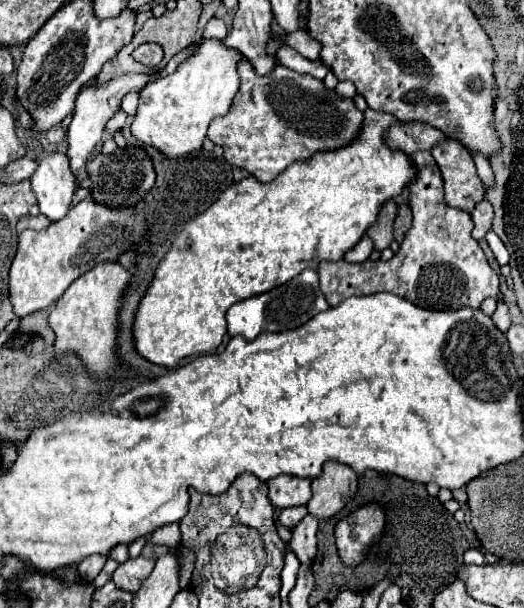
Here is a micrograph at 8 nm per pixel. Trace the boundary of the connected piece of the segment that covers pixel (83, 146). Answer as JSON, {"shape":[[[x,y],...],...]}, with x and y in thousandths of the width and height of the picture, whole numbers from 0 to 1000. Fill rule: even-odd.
{"shape":[[[242,123],[242,127],[227,127],[204,140],[193,143],[162,143],[155,146],[147,169],[143,169],[143,186],[139,186],[139,199],[132,206],[132,219],[128,219],[128,265],[132,265],[132,278],[139,288],[151,285],[155,275],[166,271],[166,265],[177,258],[181,242],[197,232],[197,212],[200,202],[227,183],[231,166],[242,153],[250,150],[265,150],[269,143],[277,143],[284,137],[284,123]]]}

